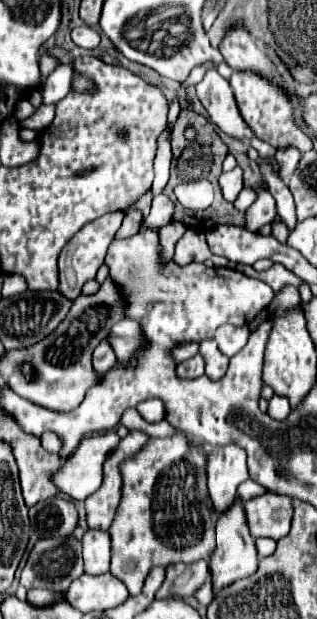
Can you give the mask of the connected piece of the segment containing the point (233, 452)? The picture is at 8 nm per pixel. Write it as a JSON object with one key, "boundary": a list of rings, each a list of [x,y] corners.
{"boundary":[[[212,447],[208,455],[208,491],[216,513],[224,513],[236,501],[236,489],[248,479],[246,453],[240,447]]]}

